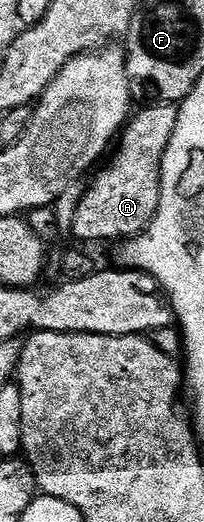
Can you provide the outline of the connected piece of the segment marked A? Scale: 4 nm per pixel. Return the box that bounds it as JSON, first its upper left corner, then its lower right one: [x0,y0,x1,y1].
[72,103,178,243]

